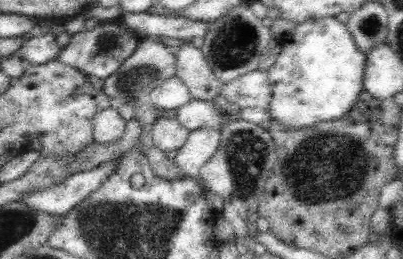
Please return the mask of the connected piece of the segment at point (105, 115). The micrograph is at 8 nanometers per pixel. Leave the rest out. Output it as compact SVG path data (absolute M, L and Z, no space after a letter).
M115 105L99 111L93 119L93 146L107 146L123 138L126 121Z

